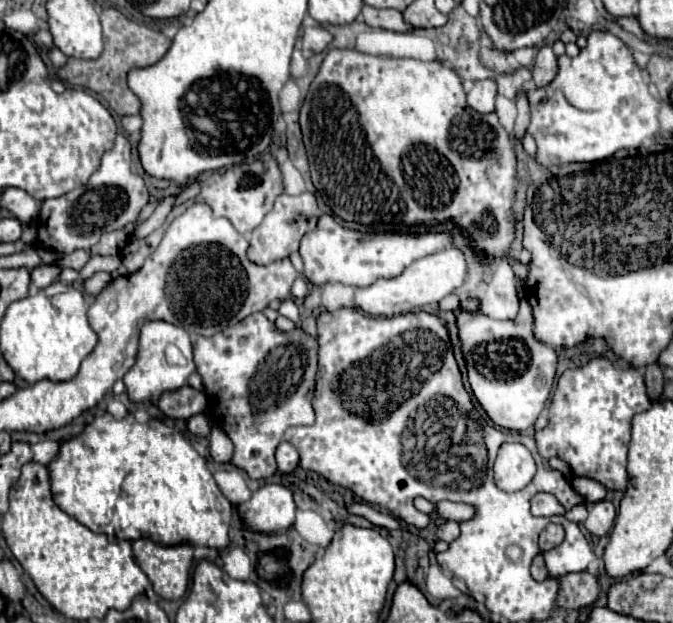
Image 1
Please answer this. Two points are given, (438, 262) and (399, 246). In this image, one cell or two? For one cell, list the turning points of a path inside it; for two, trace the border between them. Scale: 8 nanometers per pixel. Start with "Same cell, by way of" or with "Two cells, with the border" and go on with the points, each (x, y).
Two cells, with the border (352, 289), (368, 287), (375, 283), (377, 279), (396, 277), (403, 273), (417, 259), (422, 259), (451, 245)

